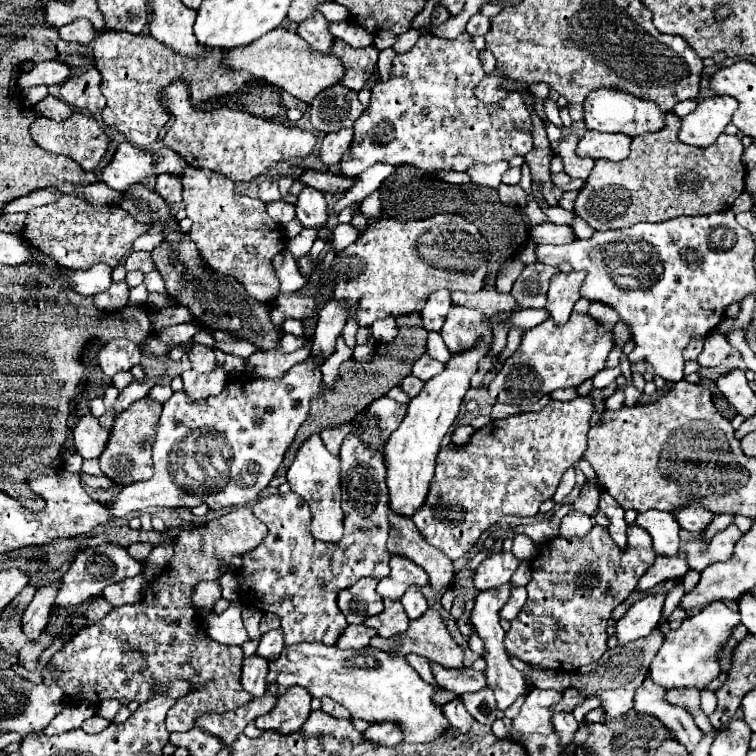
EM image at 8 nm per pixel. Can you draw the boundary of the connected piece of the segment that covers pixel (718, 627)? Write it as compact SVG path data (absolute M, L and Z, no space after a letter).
M722 602L710 604L698 616L684 618L682 626L670 630L664 638L662 648L654 656L650 664L650 678L654 684L660 684L666 690L672 688L698 688L700 692L708 688L708 684L718 678L722 672L718 652L726 646L732 630L740 624L740 614L728 610Z

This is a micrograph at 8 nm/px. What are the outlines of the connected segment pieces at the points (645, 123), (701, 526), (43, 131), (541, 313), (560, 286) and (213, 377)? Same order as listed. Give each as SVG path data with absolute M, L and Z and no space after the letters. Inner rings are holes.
M598 88L590 92L590 96L584 102L584 120L588 124L588 130L598 132L622 132L630 138L646 134L646 132L658 132L658 128L664 128L666 114L660 106L656 106L650 100L640 100L624 90L618 88Z
M688 506L688 508L680 508L674 512L674 518L678 520L680 528L692 532L692 534L702 534L708 524L712 522L714 514L708 512L706 508L700 508L700 506Z
M74 112L68 120L62 120L62 122L54 122L54 120L44 118L44 116L36 118L30 132L32 132L34 142L40 148L44 148L48 152L66 154L68 158L76 160L84 170L94 170L108 150L108 136L100 130L98 122L92 116L86 116L80 112Z
M520 310L520 312L514 312L510 316L510 326L512 328L520 326L524 330L530 330L530 328L542 324L546 318L548 318L546 310Z
M560 272L550 280L550 290L548 290L548 304L546 310L554 318L556 324L566 324L572 306L580 298L580 286L586 278L586 272Z
M216 366L212 372L206 374L198 374L190 370L182 374L182 380L184 380L184 392L188 392L188 398L192 402L196 402L220 394L226 384L226 372L222 366Z

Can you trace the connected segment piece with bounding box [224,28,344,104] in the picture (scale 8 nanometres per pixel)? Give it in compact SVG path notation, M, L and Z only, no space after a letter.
M276 28L268 32L264 38L244 46L244 48L234 48L224 56L224 64L234 70L244 70L254 74L256 78L266 80L268 84L274 84L292 96L300 98L302 102L310 104L314 96L326 88L332 88L336 84L342 84L344 78L344 66L342 62L332 54L316 52L308 42L304 42L298 34Z

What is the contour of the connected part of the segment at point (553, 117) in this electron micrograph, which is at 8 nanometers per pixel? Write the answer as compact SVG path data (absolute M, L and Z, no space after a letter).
M549 97L544 98L544 111L546 117L550 122L552 122L558 127L562 127L562 121L559 116L559 109L557 107L557 104Z

